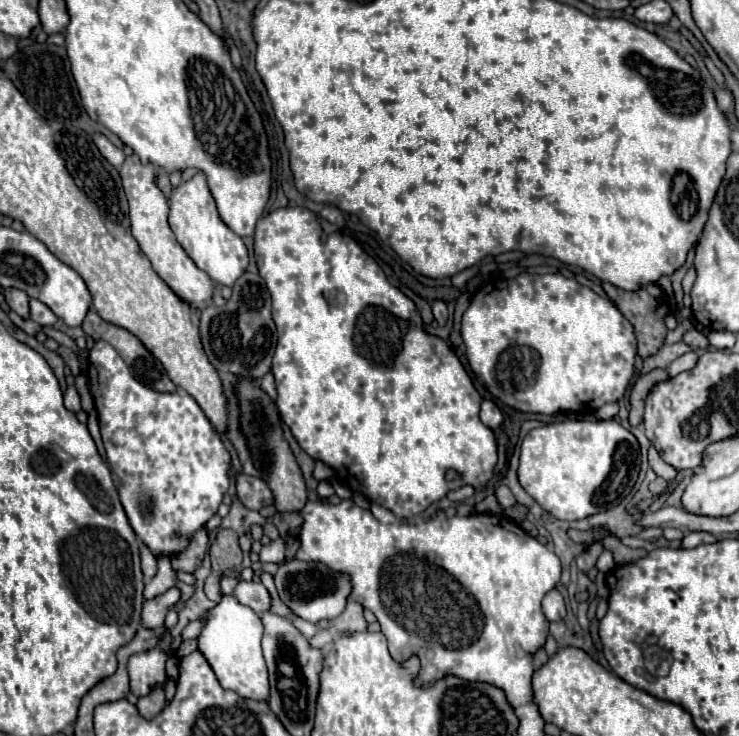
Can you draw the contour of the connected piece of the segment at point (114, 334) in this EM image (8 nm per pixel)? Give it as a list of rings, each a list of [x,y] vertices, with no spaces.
[[[94,309],[88,311],[86,319],[82,321],[82,329],[94,341],[102,339],[102,341],[108,341],[112,347],[116,347],[116,351],[122,355],[122,359],[130,367],[132,375],[142,385],[146,385],[154,391],[162,391],[162,393],[176,391],[176,385],[166,375],[162,363],[130,331],[104,321]]]

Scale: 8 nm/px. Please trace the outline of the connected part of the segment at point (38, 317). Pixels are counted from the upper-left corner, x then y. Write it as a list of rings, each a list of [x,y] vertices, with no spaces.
[[[30,299],[30,319],[44,325],[44,327],[50,327],[50,325],[54,325],[58,321],[58,317],[52,313],[52,309],[46,307],[38,299]]]

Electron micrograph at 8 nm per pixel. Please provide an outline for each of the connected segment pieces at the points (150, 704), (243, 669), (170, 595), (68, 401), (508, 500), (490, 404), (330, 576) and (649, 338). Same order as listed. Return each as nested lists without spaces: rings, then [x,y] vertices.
[[[156,685],[146,697],[138,699],[138,709],[146,719],[152,719],[156,713],[160,713],[166,705],[166,697],[164,697],[164,685]]]
[[[224,595],[220,603],[202,615],[202,619],[204,627],[198,635],[198,651],[210,663],[220,685],[246,699],[268,699],[268,671],[260,647],[264,627],[260,617],[250,607],[238,603],[234,595]]]
[[[172,587],[164,595],[160,595],[156,599],[150,599],[150,601],[144,601],[144,607],[142,607],[142,625],[148,627],[148,629],[160,629],[164,625],[166,611],[174,603],[178,603],[178,599],[180,599],[180,591],[176,587]]]
[[[68,387],[66,389],[66,393],[64,393],[64,405],[72,413],[78,413],[80,411],[80,397],[78,397],[78,391],[74,387]]]
[[[506,485],[496,487],[496,497],[498,497],[498,503],[500,503],[504,509],[508,509],[508,507],[512,507],[512,505],[516,503],[516,499],[514,499],[512,491],[510,491]]]
[[[482,401],[482,409],[480,409],[480,419],[486,427],[496,429],[502,423],[502,411],[498,409],[498,405],[494,401]]]
[[[284,561],[278,565],[278,571],[274,575],[274,583],[278,589],[278,597],[282,599],[282,603],[300,619],[310,621],[310,623],[318,623],[322,619],[330,621],[334,617],[338,617],[346,603],[348,603],[348,595],[352,593],[352,581],[350,575],[344,575],[340,571],[332,571],[330,567],[324,567],[324,563],[318,561]]]
[[[604,283],[602,285],[604,291],[608,293],[608,297],[618,303],[620,313],[632,323],[636,339],[638,339],[638,355],[644,359],[648,355],[654,355],[658,351],[658,347],[664,343],[666,337],[666,325],[664,325],[664,317],[668,315],[668,303],[666,303],[666,295],[664,291],[652,283],[652,285],[644,285],[638,291],[624,291],[612,283]]]

